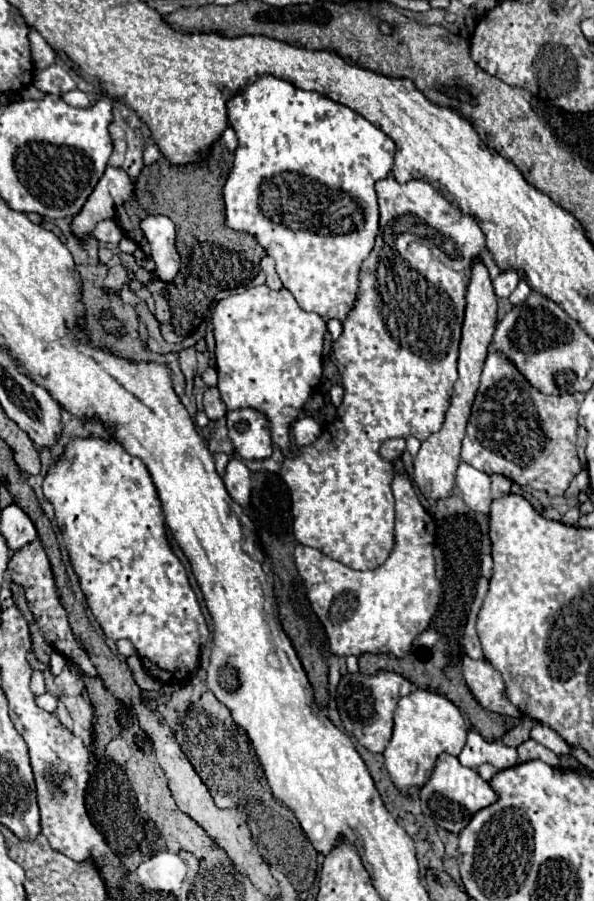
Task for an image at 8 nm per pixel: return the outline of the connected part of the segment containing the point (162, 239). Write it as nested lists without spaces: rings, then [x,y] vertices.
[[[147,216],[141,220],[141,230],[149,240],[155,272],[163,282],[171,282],[179,272],[179,254],[175,248],[175,226],[167,216]]]

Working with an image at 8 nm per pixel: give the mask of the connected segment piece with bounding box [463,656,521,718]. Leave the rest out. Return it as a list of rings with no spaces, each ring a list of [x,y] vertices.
[[[465,656],[463,678],[485,710],[493,710],[497,714],[507,714],[513,718],[521,716],[521,710],[513,706],[505,696],[503,676],[487,660],[471,660],[469,656]]]

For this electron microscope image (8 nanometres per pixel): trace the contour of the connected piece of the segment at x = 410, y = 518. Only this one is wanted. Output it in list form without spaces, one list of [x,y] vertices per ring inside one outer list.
[[[407,470],[393,476],[391,490],[395,496],[395,546],[389,558],[375,570],[353,570],[323,552],[297,546],[295,562],[313,612],[325,626],[331,652],[337,656],[365,654],[365,652],[391,652],[405,656],[411,642],[421,634],[439,604],[441,584],[435,578],[435,522],[421,506]]]

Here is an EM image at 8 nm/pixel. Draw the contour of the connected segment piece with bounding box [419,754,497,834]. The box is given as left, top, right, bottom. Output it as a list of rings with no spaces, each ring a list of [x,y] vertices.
[[[441,754],[435,762],[435,768],[431,770],[431,776],[419,788],[419,800],[421,800],[423,812],[427,816],[431,816],[439,828],[459,834],[477,810],[481,810],[497,800],[497,792],[475,770],[461,766],[455,756]]]

